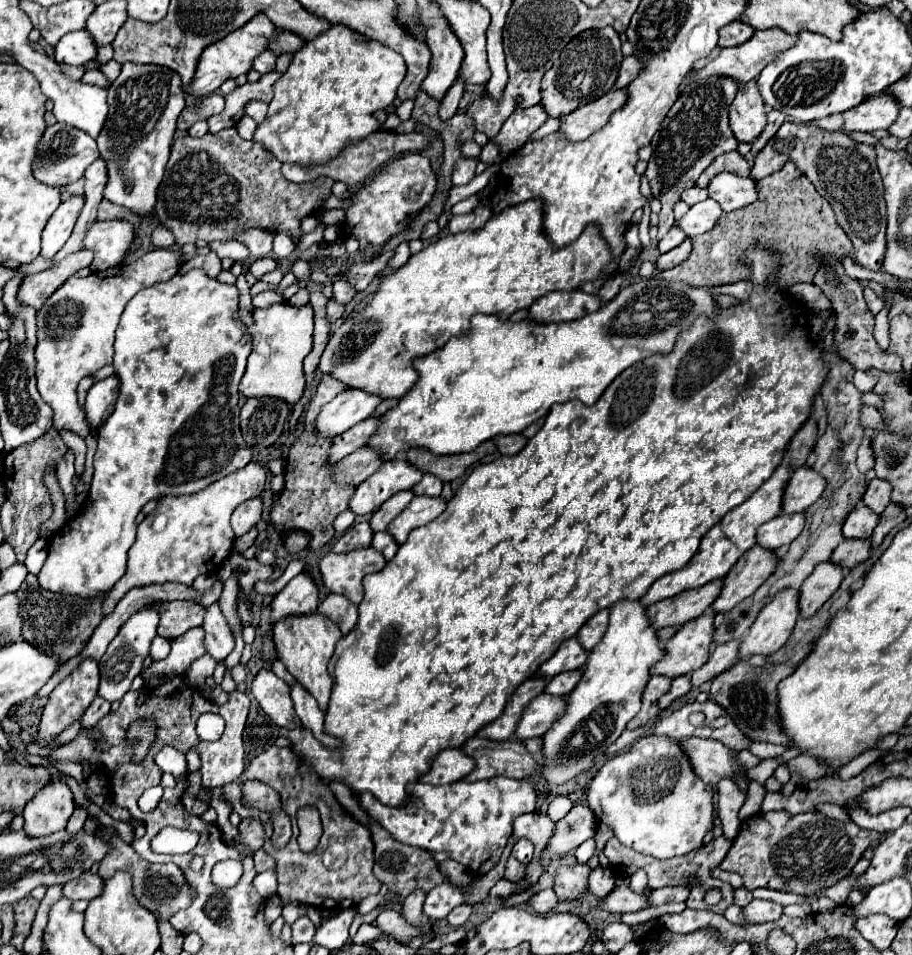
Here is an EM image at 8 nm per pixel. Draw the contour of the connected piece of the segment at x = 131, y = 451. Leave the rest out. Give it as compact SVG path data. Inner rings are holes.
M189 270L187 274L177 274L173 276L173 280L167 282L159 282L153 284L141 292L137 292L119 322L117 328L117 338L115 338L115 358L113 358L113 366L115 366L115 374L121 380L121 388L119 388L119 398L115 402L115 410L111 412L111 416L97 428L97 452L95 452L95 474L93 474L93 482L91 482L91 490L87 496L85 506L81 508L79 516L73 516L71 522L67 522L61 532L55 532L51 536L49 542L49 554L47 560L43 564L43 570L39 572L39 584L45 590L51 592L61 592L61 594L75 594L75 596L95 596L97 592L105 592L109 588L113 588L113 584L125 574L127 568L127 552L135 542L135 516L139 514L139 510L143 508L143 504L147 504L153 498L163 498L163 496L183 496L183 494L195 494L203 488L207 488L209 484L225 478L227 474L243 468L247 462L251 462L251 448L247 448L247 444L241 438L239 432L239 380L245 372L247 366L247 356L251 354L251 336L247 332L247 326L239 320L237 316L237 308L239 308L239 290L237 286L229 286L229 284L221 284L213 278L207 278L205 272L201 270Z

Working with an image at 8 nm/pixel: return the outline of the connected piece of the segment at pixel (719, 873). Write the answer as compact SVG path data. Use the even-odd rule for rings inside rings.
M713 868L713 876L729 882L733 888L741 888L741 886L743 886L743 878L741 878L739 874L733 874L733 872L729 874L729 872L723 872L723 870L719 870L719 868Z

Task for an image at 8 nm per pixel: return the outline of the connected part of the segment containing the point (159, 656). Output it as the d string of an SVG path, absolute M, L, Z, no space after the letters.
M155 636L153 644L151 644L151 658L153 660L163 660L169 654L169 648L171 648L171 642L167 638Z

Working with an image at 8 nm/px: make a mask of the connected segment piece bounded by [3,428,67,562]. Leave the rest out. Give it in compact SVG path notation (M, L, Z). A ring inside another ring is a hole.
M49 428L45 432L45 436L29 442L29 444L23 444L19 448L15 448L13 452L9 452L5 458L3 458L3 482L5 482L5 490L7 490L7 498L15 500L17 502L17 514L15 514L15 528L13 528L13 534L11 538L7 538L7 542L13 546L15 554L17 554L17 560L23 562L25 556L27 556L27 550L39 540L43 538L39 532L39 526L43 522L47 522L51 518L51 512L53 512L53 502L51 502L51 496L49 496L49 490L43 482L45 478L45 470L49 468L55 468L57 462L67 454L67 446L63 444L63 440L59 438L57 430L55 428Z

